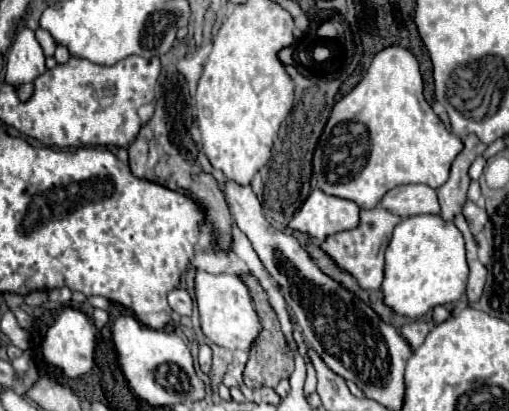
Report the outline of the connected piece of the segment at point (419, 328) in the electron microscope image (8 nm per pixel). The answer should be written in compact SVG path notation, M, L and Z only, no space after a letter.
M413 320L401 328L401 336L407 340L411 350L415 350L423 344L427 332L429 332L429 324L425 320Z

